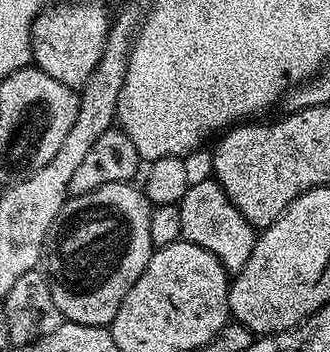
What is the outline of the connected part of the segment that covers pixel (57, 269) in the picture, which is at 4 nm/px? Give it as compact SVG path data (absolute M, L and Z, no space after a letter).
M130 182L105 184L105 188L85 192L85 196L68 197L61 212L57 212L57 220L53 220L45 247L45 273L53 292L53 304L61 308L66 321L110 327L113 316L117 316L117 308L121 308L121 300L125 300L129 288L137 284L141 272L145 272L145 264L151 259L151 207L142 189Z

